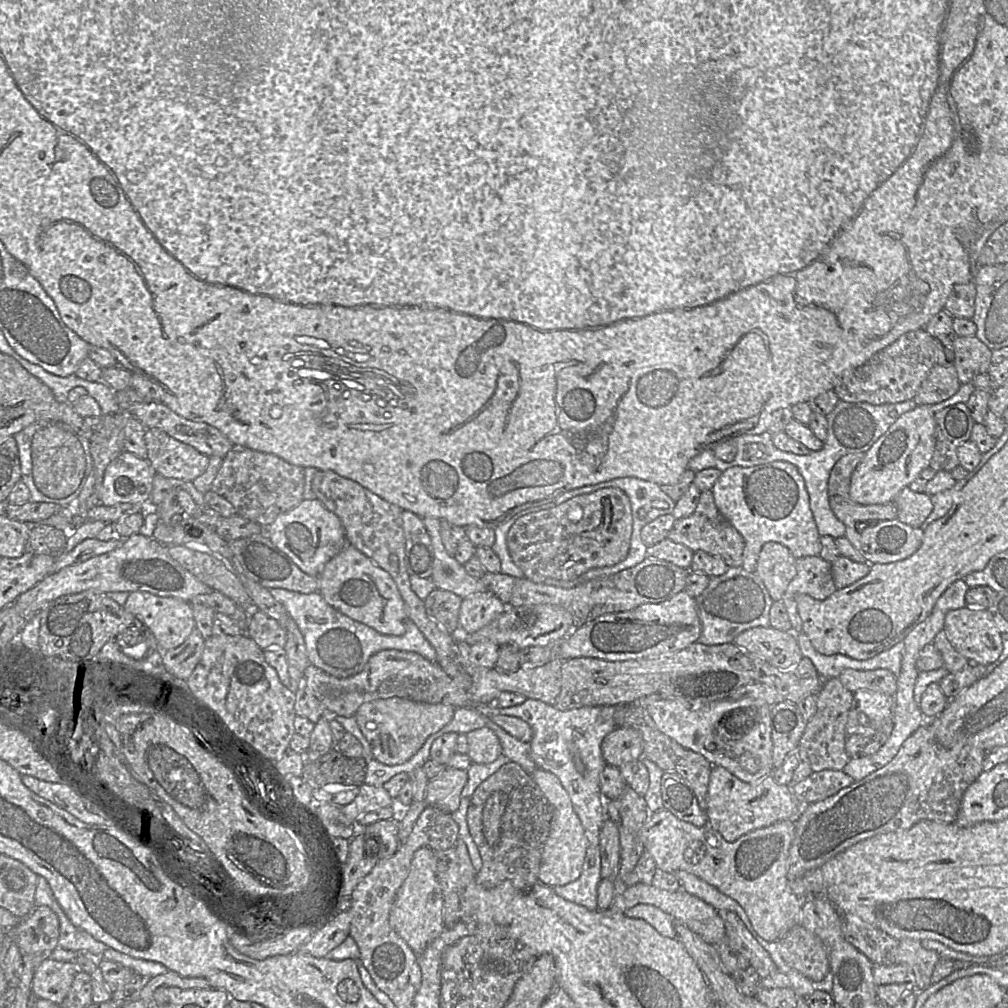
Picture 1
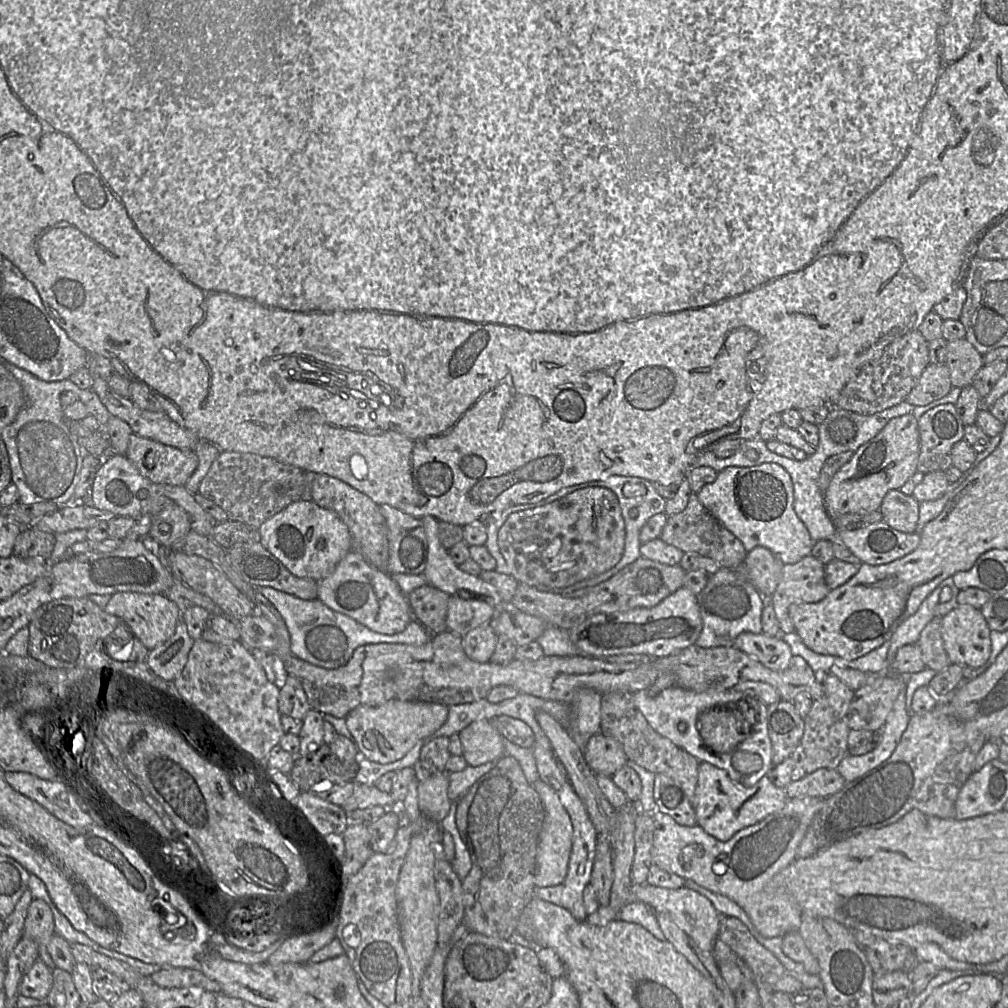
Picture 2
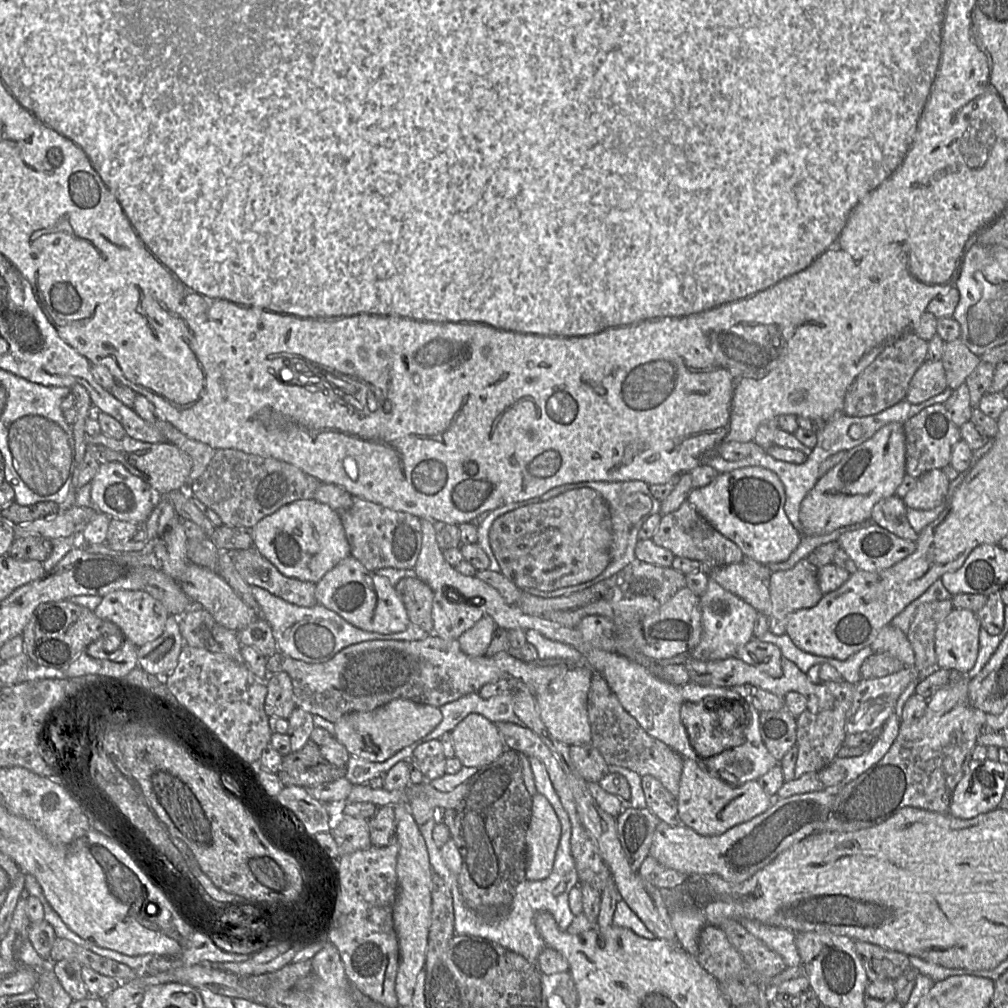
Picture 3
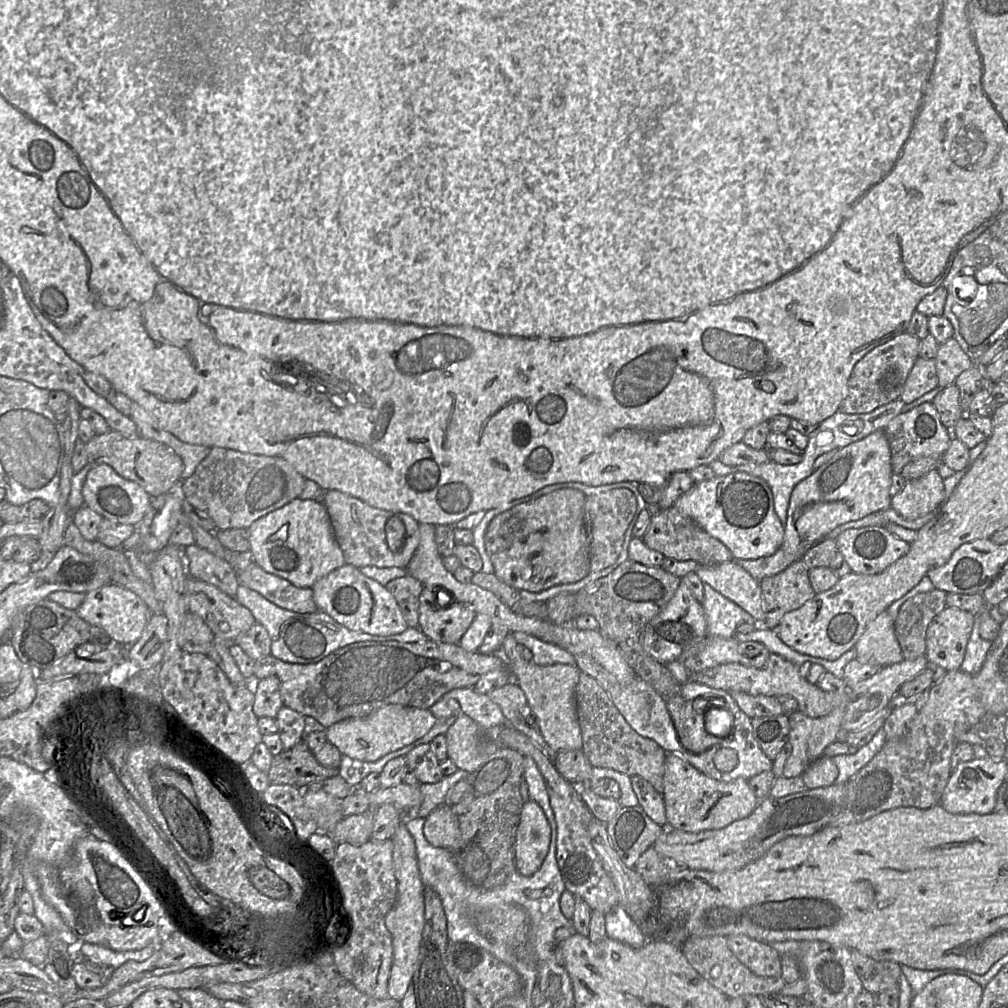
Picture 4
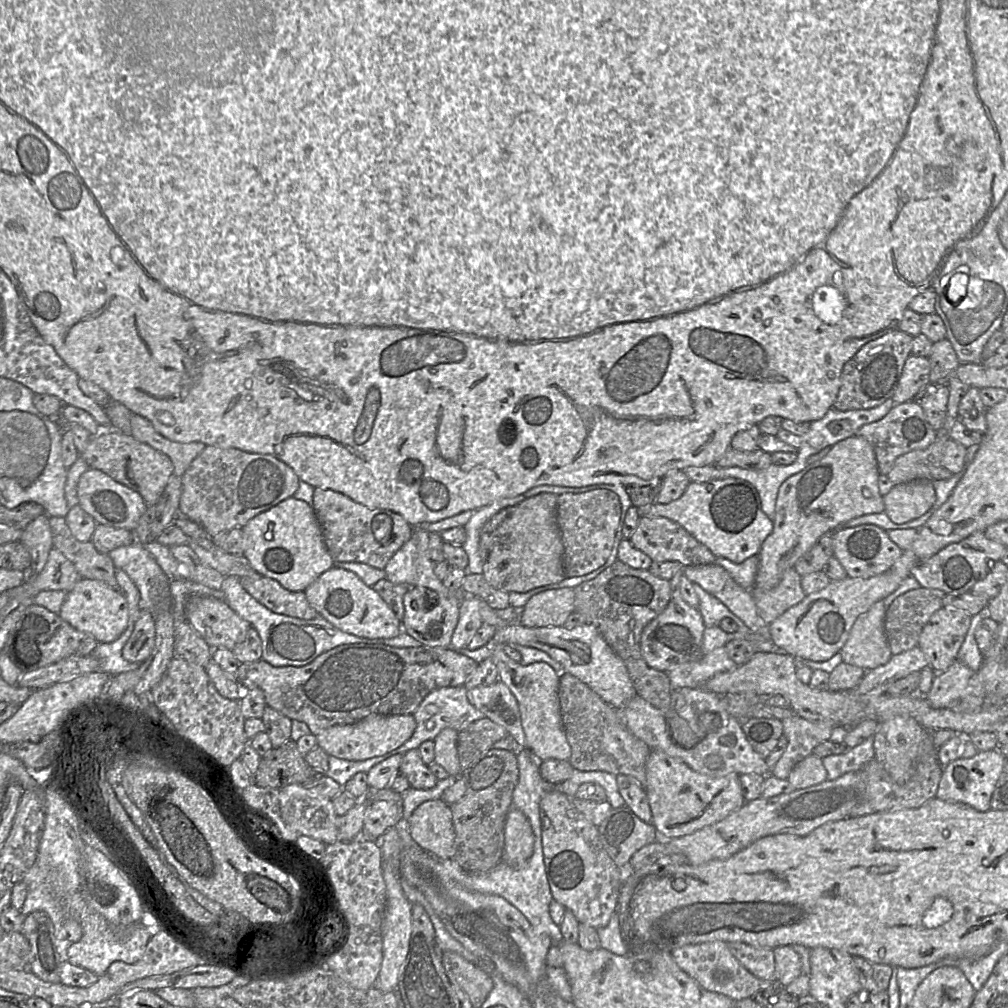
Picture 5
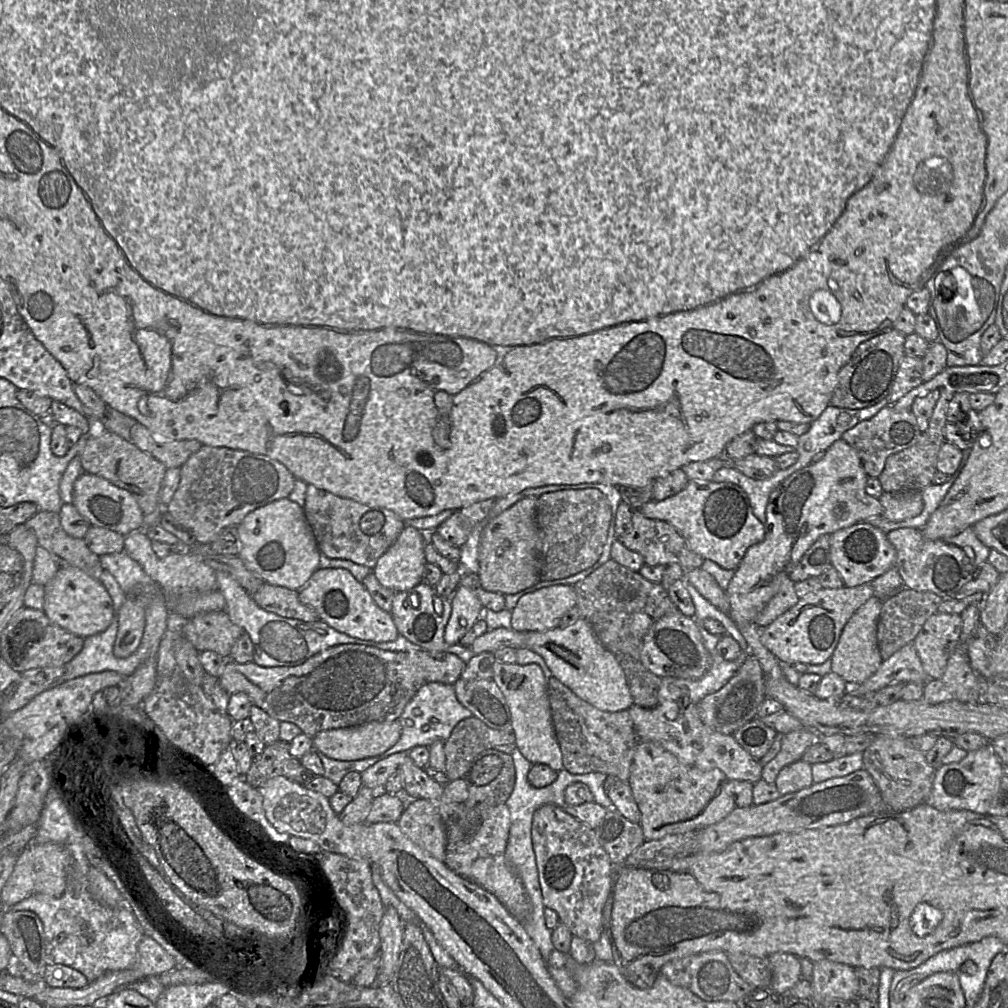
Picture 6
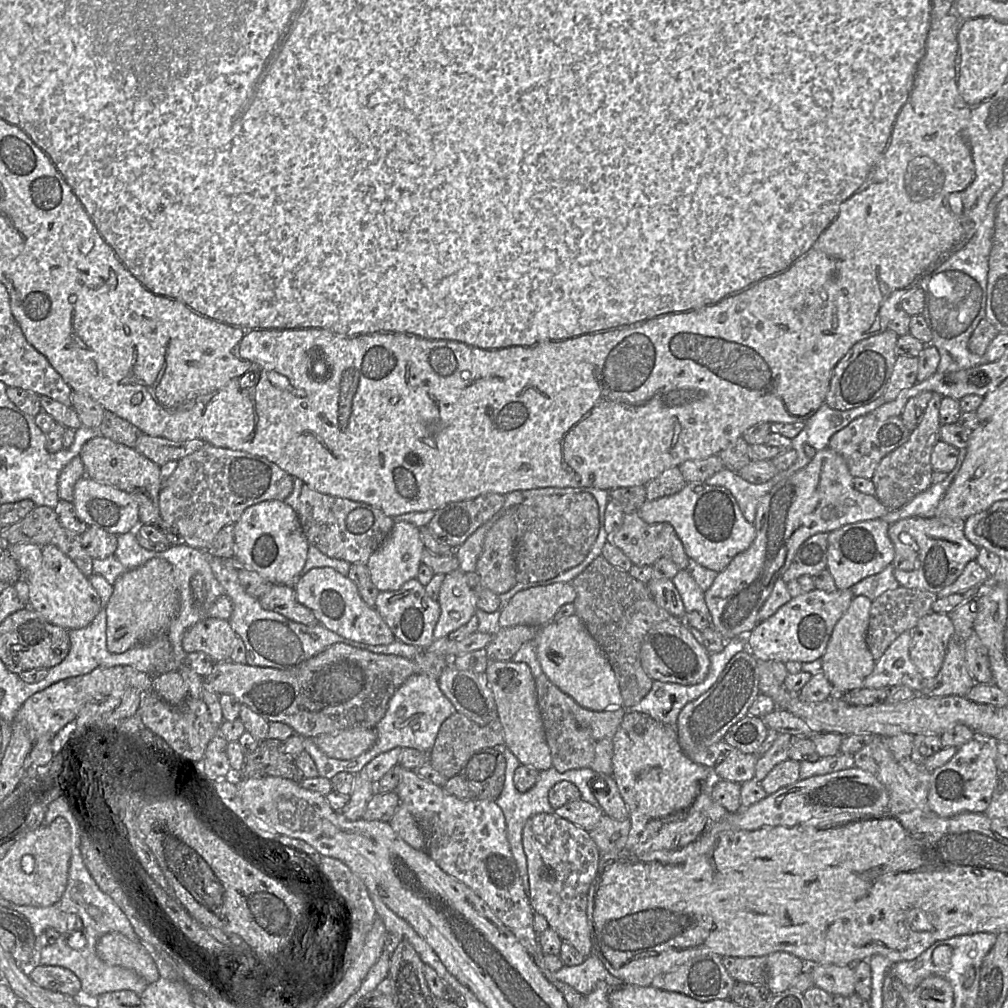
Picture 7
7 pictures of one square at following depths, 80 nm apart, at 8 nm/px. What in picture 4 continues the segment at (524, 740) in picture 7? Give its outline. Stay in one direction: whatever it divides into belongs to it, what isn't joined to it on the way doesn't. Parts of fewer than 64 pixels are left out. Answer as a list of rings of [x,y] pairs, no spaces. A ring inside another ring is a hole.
[[[508,633],[498,654],[504,658],[512,681],[523,690],[547,746],[555,753],[581,750],[582,735],[575,695],[581,675],[580,669],[576,664],[536,665],[532,660],[526,661],[520,655],[518,646],[514,634]]]

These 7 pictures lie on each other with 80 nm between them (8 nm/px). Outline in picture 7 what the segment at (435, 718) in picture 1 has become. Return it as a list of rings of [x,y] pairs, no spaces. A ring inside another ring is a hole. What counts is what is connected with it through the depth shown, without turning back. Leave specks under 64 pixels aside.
[[[351,728],[335,733],[321,734],[313,740],[328,757],[348,760],[369,750],[376,742],[374,728]]]

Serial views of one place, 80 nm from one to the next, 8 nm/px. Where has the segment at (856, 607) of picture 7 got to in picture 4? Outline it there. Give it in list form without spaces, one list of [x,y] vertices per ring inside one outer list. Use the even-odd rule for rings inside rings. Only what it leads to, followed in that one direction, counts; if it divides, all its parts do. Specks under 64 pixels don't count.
[[[887,611],[881,612],[868,624],[853,648],[855,659],[864,664],[884,667],[904,660],[895,635],[894,621]]]

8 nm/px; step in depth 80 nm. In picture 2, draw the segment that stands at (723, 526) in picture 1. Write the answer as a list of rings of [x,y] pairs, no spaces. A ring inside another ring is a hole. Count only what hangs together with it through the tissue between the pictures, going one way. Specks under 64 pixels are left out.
[[[696,493],[690,495],[683,511],[668,516],[659,538],[684,553],[711,558],[720,568],[740,568],[747,554],[742,542],[703,506]]]

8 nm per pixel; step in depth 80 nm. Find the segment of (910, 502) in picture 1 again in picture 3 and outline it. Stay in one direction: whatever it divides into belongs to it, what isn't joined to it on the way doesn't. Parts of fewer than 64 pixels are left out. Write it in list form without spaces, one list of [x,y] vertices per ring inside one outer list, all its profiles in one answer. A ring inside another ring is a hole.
[[[895,494],[881,499],[874,505],[871,522],[902,539],[914,542],[917,540],[917,533],[907,519],[907,507],[903,499]]]

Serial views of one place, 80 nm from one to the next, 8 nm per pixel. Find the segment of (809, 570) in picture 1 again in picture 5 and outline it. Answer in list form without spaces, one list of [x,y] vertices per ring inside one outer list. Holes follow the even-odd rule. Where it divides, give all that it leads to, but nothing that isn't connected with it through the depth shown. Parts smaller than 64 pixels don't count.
[[[795,568],[787,569],[778,584],[769,590],[752,589],[759,616],[766,625],[801,602],[806,594],[801,587],[801,576]]]

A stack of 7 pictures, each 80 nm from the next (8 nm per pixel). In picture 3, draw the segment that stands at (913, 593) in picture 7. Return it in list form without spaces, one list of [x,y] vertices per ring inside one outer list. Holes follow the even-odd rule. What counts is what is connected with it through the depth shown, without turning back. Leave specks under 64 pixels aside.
[[[950,599],[920,604],[905,633],[915,654],[914,668],[920,680],[940,668],[935,654],[935,630],[952,609]]]

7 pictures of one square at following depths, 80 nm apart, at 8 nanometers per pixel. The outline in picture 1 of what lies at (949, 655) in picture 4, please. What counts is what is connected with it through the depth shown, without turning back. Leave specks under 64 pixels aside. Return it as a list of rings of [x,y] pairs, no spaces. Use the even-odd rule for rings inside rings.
[[[966,605],[963,608],[950,610],[945,615],[943,631],[952,647],[971,663],[979,665],[994,663],[1003,651],[1001,632],[986,608]]]

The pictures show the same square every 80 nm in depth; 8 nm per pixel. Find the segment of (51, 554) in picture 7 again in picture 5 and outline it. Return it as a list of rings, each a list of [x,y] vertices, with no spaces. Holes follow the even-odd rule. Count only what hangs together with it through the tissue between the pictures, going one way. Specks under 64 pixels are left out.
[[[82,578],[67,592],[59,616],[77,630],[92,634],[97,641],[113,642],[123,635],[129,626],[129,607],[122,592],[95,579]]]

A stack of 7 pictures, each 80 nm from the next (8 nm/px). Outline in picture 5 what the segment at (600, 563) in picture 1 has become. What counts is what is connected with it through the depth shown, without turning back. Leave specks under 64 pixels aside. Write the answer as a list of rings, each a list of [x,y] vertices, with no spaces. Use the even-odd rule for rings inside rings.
[[[554,493],[526,498],[519,504],[499,511],[483,526],[479,553],[483,562],[482,574],[488,584],[505,592],[528,592],[566,579],[562,563],[564,547],[557,524],[557,500],[558,495]]]

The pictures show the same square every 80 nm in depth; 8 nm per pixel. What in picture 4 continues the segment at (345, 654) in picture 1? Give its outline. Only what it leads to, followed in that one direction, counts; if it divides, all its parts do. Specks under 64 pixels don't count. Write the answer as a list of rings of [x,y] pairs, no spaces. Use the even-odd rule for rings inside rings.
[[[243,585],[238,587],[235,599],[251,611],[256,623],[263,625],[268,631],[271,640],[270,655],[288,663],[316,663],[335,650],[357,642],[389,641],[404,638],[415,638],[419,641],[427,639],[418,627],[407,627],[402,633],[389,636],[376,636],[352,631],[336,622],[323,611],[317,610],[305,614],[289,611],[275,605],[258,592]]]

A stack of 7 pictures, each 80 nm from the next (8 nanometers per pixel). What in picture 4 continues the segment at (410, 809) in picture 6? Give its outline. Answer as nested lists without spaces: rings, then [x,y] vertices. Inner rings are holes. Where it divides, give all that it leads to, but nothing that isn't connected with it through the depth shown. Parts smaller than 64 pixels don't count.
[[[443,804],[431,811],[425,818],[423,834],[432,846],[456,852],[460,846],[460,832],[451,806]]]

